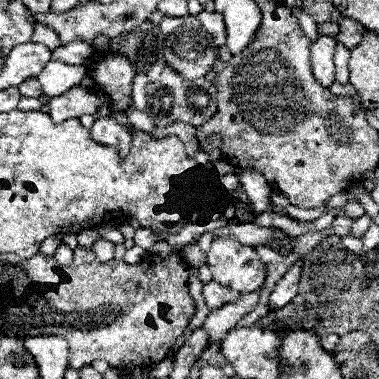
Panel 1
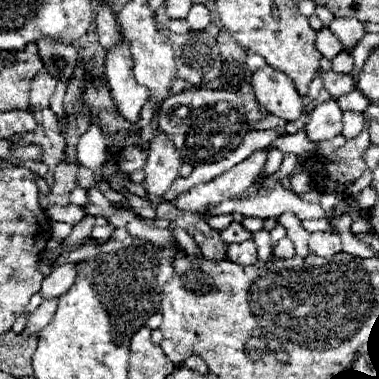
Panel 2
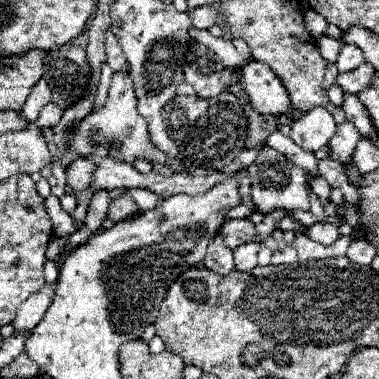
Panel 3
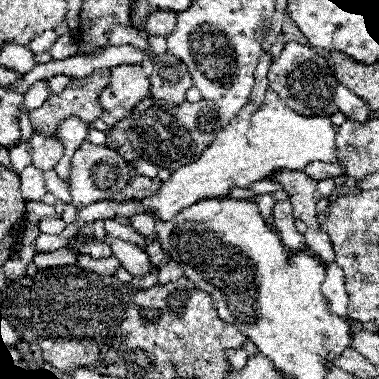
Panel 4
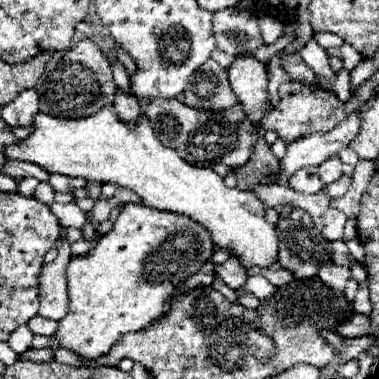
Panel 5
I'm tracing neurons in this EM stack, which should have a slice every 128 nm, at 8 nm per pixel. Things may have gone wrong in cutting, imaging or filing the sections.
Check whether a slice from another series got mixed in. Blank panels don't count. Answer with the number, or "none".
none

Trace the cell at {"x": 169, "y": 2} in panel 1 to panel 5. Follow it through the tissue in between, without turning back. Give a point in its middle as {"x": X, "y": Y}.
{"x": 235, "y": 31}

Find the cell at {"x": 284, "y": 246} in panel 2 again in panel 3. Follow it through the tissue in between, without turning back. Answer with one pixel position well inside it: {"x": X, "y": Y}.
{"x": 281, "y": 257}

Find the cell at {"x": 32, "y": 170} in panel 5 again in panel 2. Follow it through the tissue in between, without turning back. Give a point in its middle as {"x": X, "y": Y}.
{"x": 278, "y": 329}

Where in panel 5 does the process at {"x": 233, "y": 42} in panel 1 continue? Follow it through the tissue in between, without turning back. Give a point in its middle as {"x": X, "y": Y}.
{"x": 102, "y": 148}

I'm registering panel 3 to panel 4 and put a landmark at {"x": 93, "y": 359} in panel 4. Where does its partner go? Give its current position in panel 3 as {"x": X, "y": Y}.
{"x": 285, "y": 359}

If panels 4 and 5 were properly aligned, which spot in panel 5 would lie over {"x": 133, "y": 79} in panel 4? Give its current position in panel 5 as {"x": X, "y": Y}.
{"x": 245, "y": 79}

